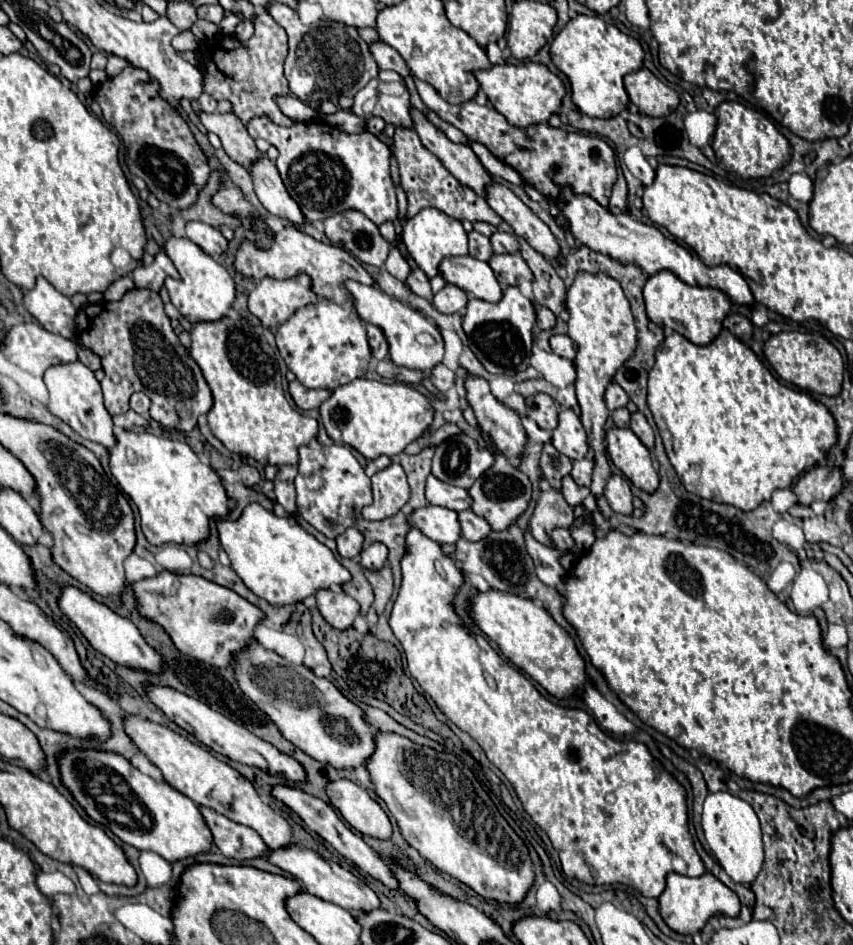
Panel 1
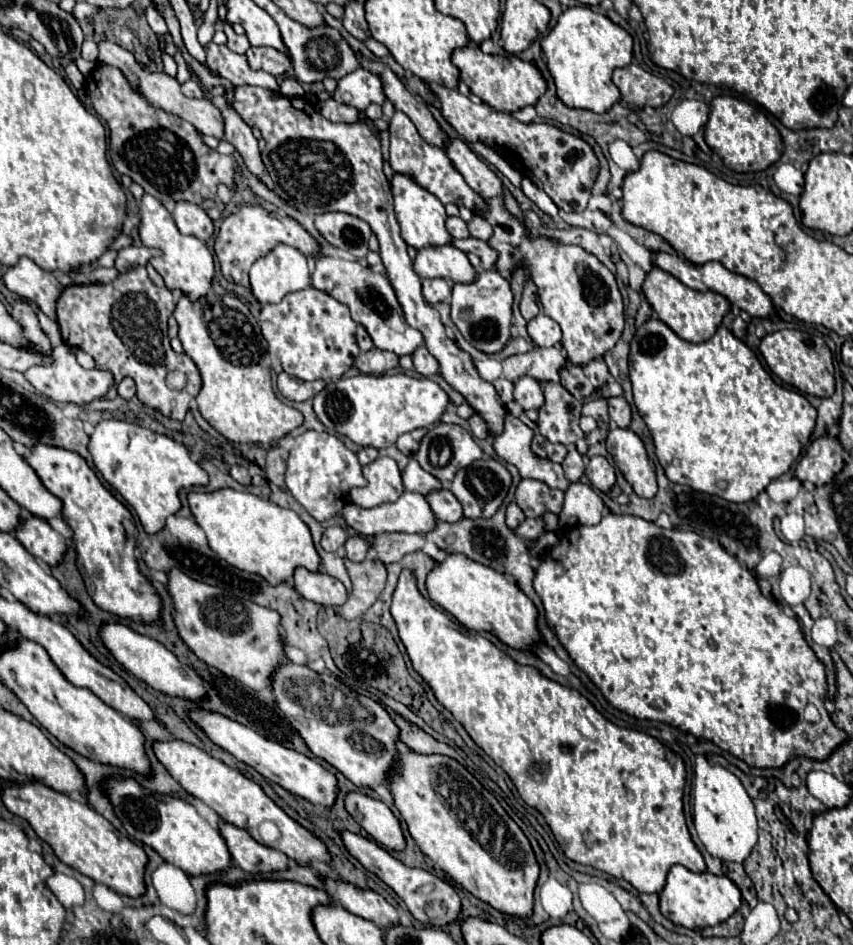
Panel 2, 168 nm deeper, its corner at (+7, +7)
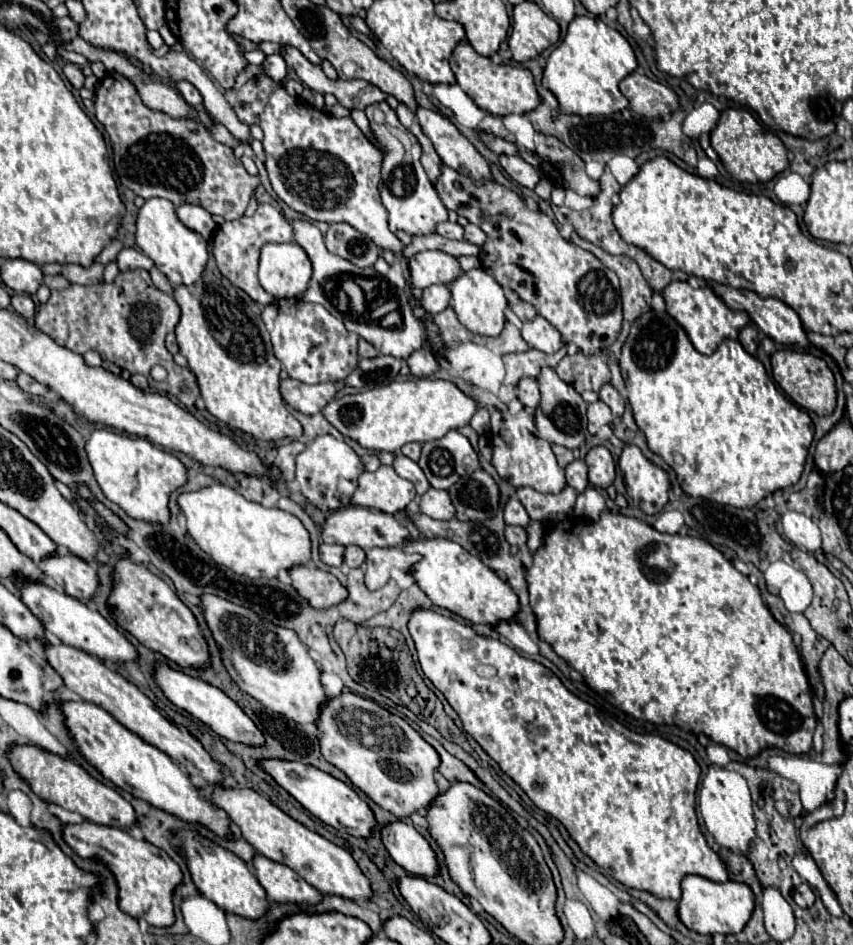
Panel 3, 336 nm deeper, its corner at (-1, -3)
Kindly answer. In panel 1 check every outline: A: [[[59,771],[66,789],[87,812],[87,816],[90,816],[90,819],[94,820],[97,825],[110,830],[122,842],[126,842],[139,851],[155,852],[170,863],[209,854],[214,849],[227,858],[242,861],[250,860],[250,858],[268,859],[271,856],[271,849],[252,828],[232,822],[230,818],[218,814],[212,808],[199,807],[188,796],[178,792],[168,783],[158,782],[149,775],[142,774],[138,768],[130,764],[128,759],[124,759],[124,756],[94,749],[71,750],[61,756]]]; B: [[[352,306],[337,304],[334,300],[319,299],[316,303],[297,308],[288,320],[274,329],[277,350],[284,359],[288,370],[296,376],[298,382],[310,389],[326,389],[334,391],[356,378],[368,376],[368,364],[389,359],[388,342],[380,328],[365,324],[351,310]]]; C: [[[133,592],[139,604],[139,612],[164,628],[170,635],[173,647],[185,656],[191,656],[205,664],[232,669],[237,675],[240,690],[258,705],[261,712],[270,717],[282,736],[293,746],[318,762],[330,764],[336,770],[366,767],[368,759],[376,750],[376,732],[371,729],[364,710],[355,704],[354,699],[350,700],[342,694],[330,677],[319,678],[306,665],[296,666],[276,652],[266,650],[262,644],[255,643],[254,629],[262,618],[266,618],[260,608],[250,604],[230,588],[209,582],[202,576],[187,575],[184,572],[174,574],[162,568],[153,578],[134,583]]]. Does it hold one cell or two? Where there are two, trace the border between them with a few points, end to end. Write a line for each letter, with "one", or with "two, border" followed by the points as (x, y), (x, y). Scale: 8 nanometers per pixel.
A: two, border (199, 807), (199, 812), (211, 832), (214, 848)
B: two, border (366, 324), (367, 342), (374, 361)
C: two, border (254, 643), (242, 650), (234, 658), (232, 668)

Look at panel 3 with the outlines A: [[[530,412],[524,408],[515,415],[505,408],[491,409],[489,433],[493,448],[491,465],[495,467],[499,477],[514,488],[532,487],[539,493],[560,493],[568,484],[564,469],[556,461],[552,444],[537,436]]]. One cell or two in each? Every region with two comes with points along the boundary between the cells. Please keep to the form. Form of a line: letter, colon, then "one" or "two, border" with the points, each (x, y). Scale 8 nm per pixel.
A: one

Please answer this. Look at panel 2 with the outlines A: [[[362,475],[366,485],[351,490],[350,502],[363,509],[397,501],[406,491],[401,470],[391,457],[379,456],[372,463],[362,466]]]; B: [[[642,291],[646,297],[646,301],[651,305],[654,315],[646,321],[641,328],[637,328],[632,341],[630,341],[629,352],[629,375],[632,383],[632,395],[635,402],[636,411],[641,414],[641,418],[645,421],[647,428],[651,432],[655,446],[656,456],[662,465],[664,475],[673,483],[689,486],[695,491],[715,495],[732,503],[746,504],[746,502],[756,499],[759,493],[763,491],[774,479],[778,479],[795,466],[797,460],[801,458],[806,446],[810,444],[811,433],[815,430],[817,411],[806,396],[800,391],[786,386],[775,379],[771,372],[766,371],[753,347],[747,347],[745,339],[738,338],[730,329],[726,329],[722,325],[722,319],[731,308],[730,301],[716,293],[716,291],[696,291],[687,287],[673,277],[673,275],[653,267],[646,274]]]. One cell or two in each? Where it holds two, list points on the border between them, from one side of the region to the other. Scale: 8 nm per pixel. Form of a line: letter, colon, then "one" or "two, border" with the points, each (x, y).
A: one
B: two, border (654, 315), (679, 336), (691, 342), (701, 342), (709, 338), (721, 324)

